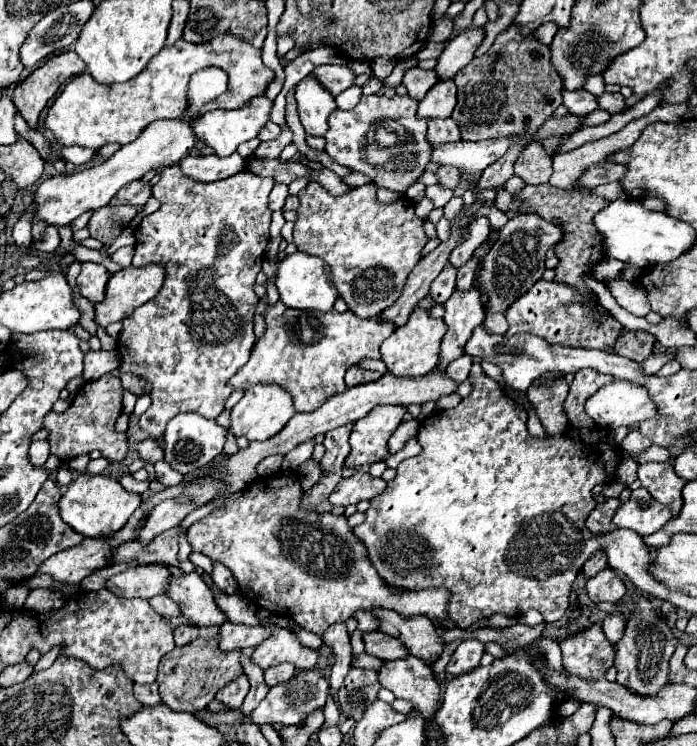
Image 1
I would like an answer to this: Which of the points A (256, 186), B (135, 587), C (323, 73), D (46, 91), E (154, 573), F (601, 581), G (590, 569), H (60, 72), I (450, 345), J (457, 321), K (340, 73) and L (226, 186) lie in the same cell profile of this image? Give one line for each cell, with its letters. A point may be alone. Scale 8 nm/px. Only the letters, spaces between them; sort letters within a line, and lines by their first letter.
A L
B E
C K
D H
F
G
I J

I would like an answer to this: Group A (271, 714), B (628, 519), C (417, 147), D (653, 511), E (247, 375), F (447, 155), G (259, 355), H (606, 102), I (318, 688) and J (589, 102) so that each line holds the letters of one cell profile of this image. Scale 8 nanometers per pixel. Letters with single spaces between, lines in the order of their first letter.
A I
B D
C
E G
F
H
J

